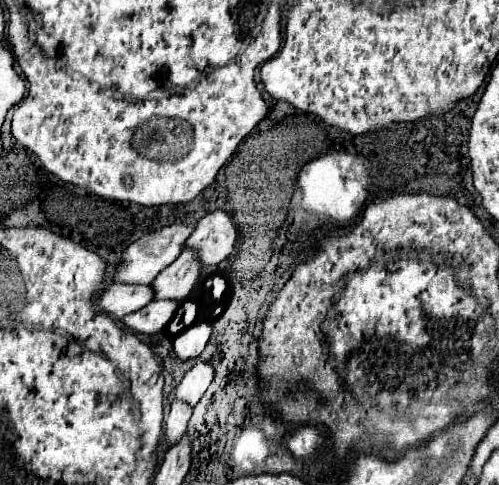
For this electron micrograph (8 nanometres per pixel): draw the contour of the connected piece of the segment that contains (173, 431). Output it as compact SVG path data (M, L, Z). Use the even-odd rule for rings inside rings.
M173 402L171 412L165 422L165 446L161 448L171 448L181 440L181 436L187 432L187 422L191 418L191 408L183 406L183 402Z

